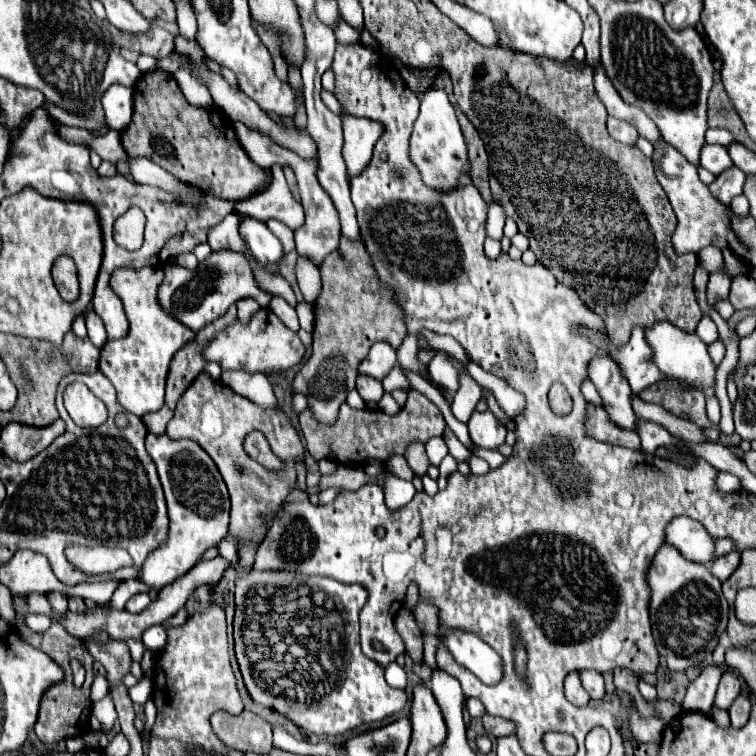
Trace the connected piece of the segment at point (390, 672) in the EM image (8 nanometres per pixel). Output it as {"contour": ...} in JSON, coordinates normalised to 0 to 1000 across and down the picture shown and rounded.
{"contour":[[[520,876],[520,878],[515,878],[509,884],[509,897],[522,910],[536,910],[536,905],[538,905],[538,892],[536,892],[536,886],[525,876]]]}

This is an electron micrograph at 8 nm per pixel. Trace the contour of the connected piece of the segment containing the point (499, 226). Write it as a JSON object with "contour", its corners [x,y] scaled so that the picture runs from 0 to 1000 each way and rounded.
{"contour":[[[647,267],[644,275],[644,312],[663,317],[665,315],[665,296],[668,296],[668,278],[657,267]]]}

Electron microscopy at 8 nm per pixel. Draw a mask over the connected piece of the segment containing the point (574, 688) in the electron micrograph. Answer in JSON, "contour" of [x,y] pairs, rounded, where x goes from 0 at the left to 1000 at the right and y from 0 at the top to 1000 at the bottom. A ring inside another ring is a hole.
{"contour":[[[755,889],[747,897],[747,921],[761,934],[774,934],[779,929],[779,918],[769,907],[769,899],[766,899],[766,892],[763,889]]]}

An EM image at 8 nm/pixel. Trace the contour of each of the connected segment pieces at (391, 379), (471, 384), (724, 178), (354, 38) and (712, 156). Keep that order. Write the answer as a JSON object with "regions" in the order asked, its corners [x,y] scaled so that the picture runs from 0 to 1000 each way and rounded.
{"regions":[[[[522,484],[509,500],[507,500],[507,513],[509,513],[509,519],[520,519],[520,516],[546,516],[544,513],[544,505],[541,505],[541,500],[538,500],[538,495],[536,495],[536,489],[530,487],[530,484]]],[[[610,495],[610,511],[607,511],[604,521],[599,524],[599,534],[597,534],[602,553],[610,558],[618,558],[620,548],[628,542],[628,537],[634,532],[634,526],[636,526],[636,511],[628,503],[623,503],[618,495]]],[[[970,220],[970,222],[964,222],[962,228],[951,230],[948,238],[938,246],[938,251],[940,251],[940,257],[943,257],[951,267],[956,267],[959,272],[964,272],[967,265],[980,257],[983,241],[985,241],[985,230]]],[[[448,29],[446,32],[446,40],[443,40],[443,48],[446,48],[446,56],[448,58],[475,58],[478,56],[478,48],[470,37],[464,37],[459,29]]],[[[933,190],[933,196],[927,198],[927,220],[943,217],[943,212],[967,212],[967,206],[954,190]]]]}

